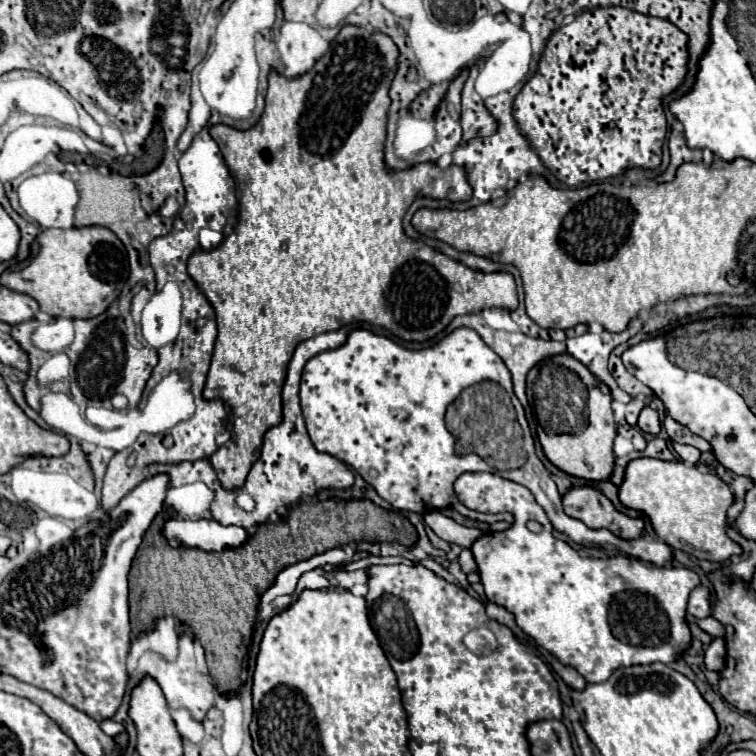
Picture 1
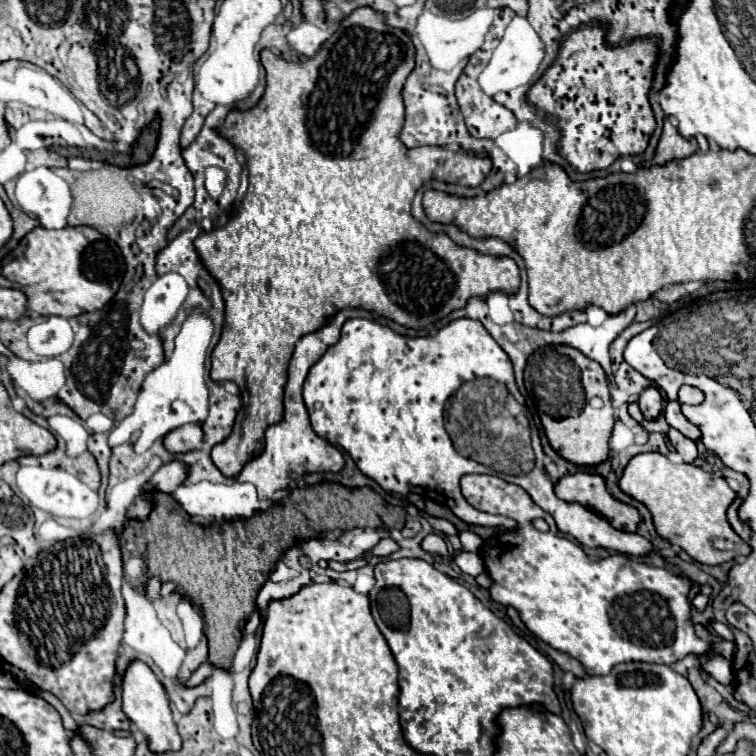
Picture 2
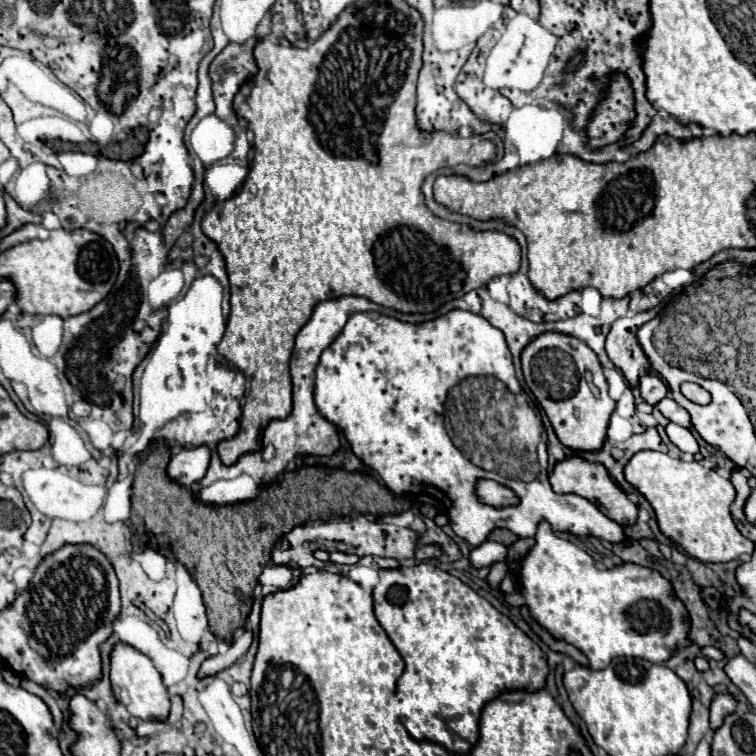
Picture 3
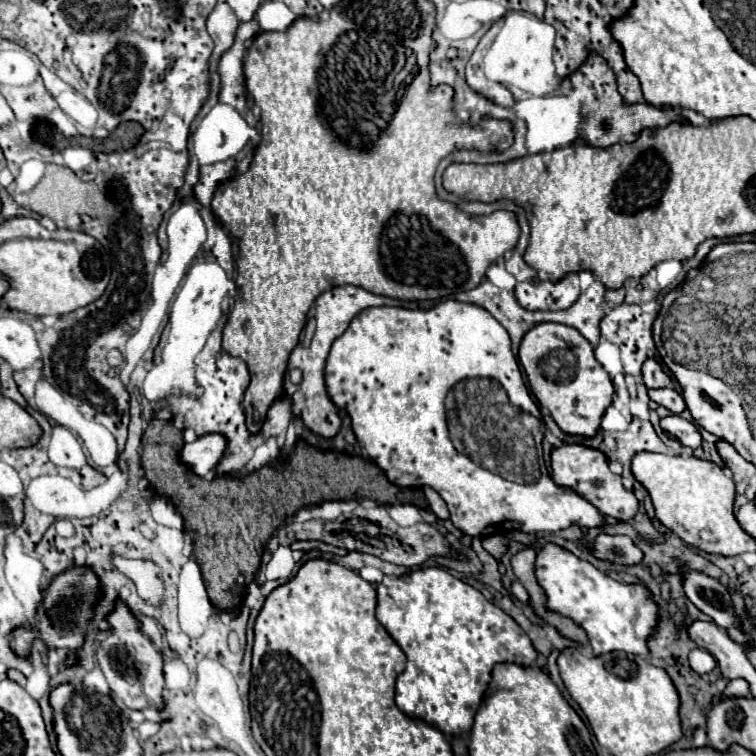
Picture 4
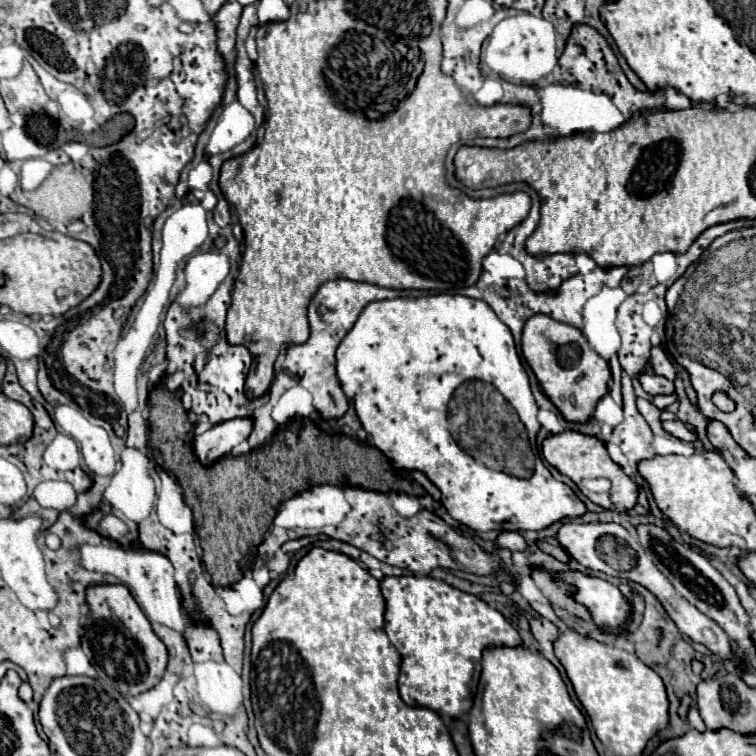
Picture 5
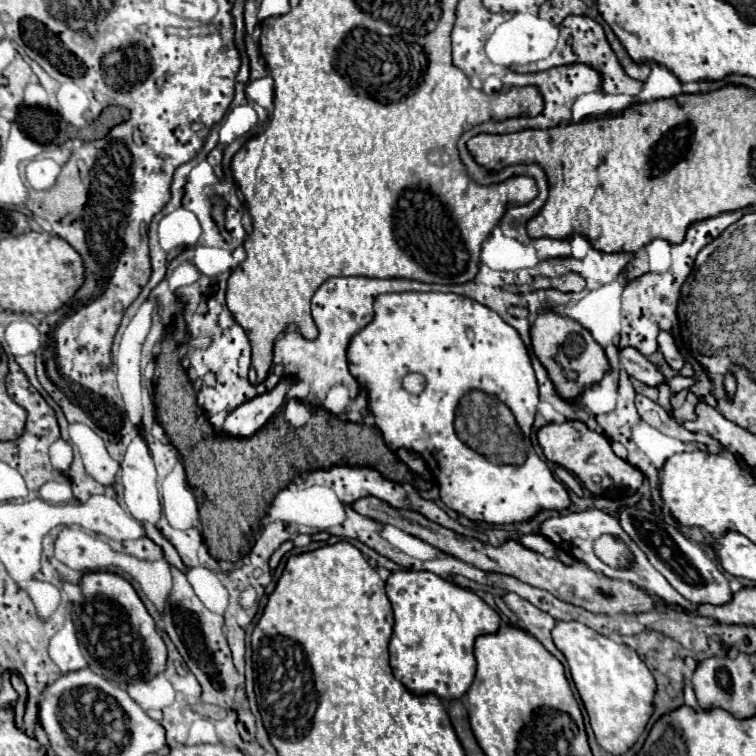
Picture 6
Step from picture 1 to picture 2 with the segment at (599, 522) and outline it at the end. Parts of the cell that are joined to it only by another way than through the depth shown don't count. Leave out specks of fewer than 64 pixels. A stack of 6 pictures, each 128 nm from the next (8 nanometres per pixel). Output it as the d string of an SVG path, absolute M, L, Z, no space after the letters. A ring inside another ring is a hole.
M576 472L562 476L556 486L556 496L566 502L578 502L600 516L604 516L614 528L624 532L636 532L640 514L634 506L624 504L616 500L600 474L588 474L588 472Z

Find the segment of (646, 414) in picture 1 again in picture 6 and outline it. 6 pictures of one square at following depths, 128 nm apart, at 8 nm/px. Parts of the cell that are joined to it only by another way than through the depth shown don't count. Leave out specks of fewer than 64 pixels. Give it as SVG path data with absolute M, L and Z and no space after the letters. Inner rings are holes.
M664 330L660 332L660 336L658 336L658 348L664 352L666 362L668 362L674 370L680 370L680 368L684 366L684 356L680 354L678 344L676 344L672 332L664 332Z

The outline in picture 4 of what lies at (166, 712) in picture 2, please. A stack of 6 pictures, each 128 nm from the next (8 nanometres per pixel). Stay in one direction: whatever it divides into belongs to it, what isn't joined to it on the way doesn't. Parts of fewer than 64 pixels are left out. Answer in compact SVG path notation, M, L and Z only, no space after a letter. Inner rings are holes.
M116 598L114 610L106 616L110 624L110 634L100 638L98 650L94 654L98 668L108 680L110 690L124 700L128 708L142 710L146 706L160 708L162 706L162 690L164 690L164 660L160 650L152 644L152 640L142 632L140 620L128 608L122 598Z

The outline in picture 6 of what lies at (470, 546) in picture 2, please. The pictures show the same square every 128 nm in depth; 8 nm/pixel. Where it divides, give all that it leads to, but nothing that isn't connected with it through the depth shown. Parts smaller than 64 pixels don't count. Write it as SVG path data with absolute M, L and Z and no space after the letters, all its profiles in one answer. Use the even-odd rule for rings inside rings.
M398 292L378 296L374 302L374 320L350 340L348 364L350 372L356 376L360 386L368 388L370 408L380 428L386 444L392 450L408 448L422 454L430 470L434 470L442 502L464 514L470 520L490 522L490 524L510 524L530 520L540 508L562 510L570 504L566 488L554 480L550 468L538 454L528 448L524 464L492 464L486 456L468 448L454 430L454 416L460 400L472 392L480 390L484 394L500 398L514 414L525 439L530 438L532 422L538 406L538 382L530 362L530 354L520 340L520 334L506 324L496 312L478 304L472 298L444 292ZM402 372L422 372L426 378L426 388L422 394L414 396L402 388Z

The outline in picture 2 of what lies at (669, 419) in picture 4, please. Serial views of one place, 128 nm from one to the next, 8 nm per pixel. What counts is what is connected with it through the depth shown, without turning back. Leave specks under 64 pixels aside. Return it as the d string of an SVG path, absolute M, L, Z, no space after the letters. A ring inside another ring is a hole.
M670 428L668 440L670 440L670 444L676 448L676 452L684 458L684 462L694 462L694 460L698 458L696 444L694 444L692 440L688 440L684 434L676 432L676 428Z

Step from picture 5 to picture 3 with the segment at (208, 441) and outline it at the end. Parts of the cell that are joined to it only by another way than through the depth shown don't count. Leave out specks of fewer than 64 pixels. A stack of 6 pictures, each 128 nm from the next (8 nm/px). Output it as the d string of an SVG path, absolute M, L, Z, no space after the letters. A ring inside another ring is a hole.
M208 446L182 448L176 456L172 456L168 464L168 476L174 478L178 484L192 486L204 478L210 456L212 450Z

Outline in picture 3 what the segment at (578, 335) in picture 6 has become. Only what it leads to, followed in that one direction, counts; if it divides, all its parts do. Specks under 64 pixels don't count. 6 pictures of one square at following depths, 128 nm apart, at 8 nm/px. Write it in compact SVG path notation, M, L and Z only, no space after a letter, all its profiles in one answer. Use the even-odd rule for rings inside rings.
M542 332L522 350L522 372L528 388L544 408L560 442L572 450L598 450L606 440L606 428L616 402L608 396L608 384L598 356L578 338L560 332Z

